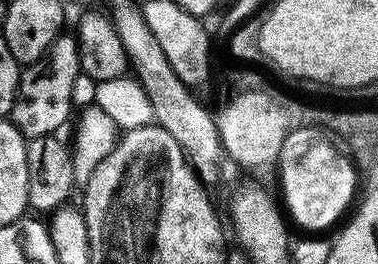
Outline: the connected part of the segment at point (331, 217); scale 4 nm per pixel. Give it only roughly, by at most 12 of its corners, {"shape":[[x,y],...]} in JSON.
{"shape":[[319,127],[289,134],[278,169],[287,215],[323,233],[357,169]]}

